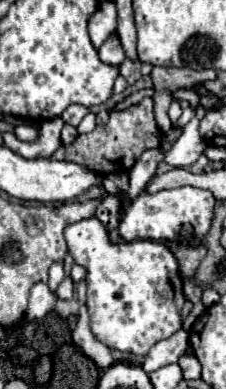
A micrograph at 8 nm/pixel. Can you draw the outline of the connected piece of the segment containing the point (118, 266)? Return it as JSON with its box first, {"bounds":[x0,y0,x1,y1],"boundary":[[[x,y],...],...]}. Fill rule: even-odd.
{"bounds":[64,217,184,355],"boundary":[[[96,217],[82,219],[82,221],[78,221],[78,223],[68,225],[68,227],[64,229],[64,237],[66,237],[66,241],[68,241],[68,251],[72,253],[74,261],[76,261],[78,265],[82,265],[82,267],[88,271],[88,275],[86,275],[86,285],[88,285],[88,299],[86,299],[86,305],[88,305],[88,313],[90,313],[90,327],[92,327],[92,333],[94,333],[104,345],[108,345],[110,349],[118,349],[118,351],[130,351],[130,353],[136,353],[136,355],[146,355],[146,353],[150,351],[150,347],[152,347],[156,341],[166,339],[166,337],[170,337],[172,333],[176,333],[178,329],[182,329],[182,321],[180,321],[180,309],[184,307],[182,277],[180,277],[180,273],[178,273],[178,263],[176,263],[172,251],[170,251],[166,245],[162,245],[162,243],[158,243],[158,241],[130,241],[130,243],[128,243],[128,241],[122,241],[122,243],[118,243],[118,245],[112,245],[112,243],[110,243],[110,237],[108,237],[108,231],[104,229],[104,225],[102,225]]]}

